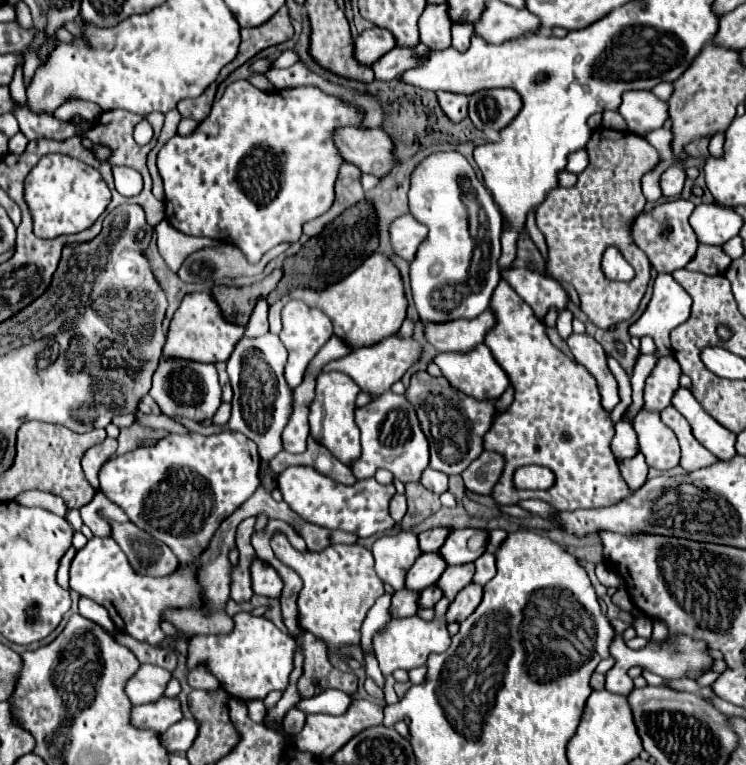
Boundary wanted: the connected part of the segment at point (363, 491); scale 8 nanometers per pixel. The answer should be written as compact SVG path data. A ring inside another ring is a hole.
M290 467L280 473L280 491L284 501L308 523L326 527L326 529L340 529L354 533L358 537L370 537L394 527L392 517L388 515L388 501L396 493L394 485L380 485L374 477L356 481L356 485L338 485L332 479L316 473L312 467Z

